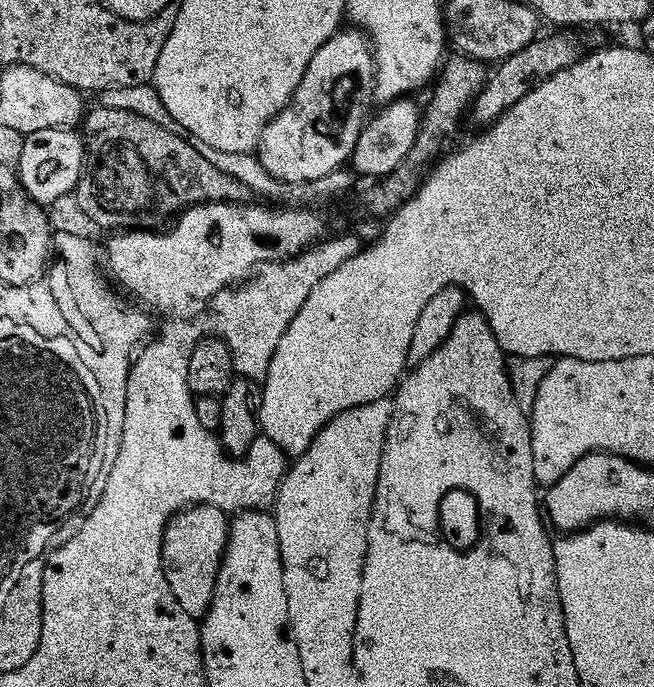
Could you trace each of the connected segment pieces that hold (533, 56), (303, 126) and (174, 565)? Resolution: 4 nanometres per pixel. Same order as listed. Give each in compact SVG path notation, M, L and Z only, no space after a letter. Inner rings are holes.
M556 30L553 36L537 38L528 43L522 50L510 54L495 65L496 73L489 75L484 81L482 90L470 105L470 117L479 126L492 124L514 102L518 102L529 90L548 76L558 74L558 70L566 70L574 62L578 62L585 51L584 44L572 30Z
M356 28L338 30L323 43L310 58L302 82L295 88L292 100L270 123L265 124L256 147L256 157L263 168L274 178L291 184L302 181L316 181L318 178L333 175L335 169L351 159L357 146L358 134L366 123L366 104L374 88L375 68L371 45L367 37Z
M192 504L168 520L162 534L162 574L170 594L186 610L186 614L203 618L214 594L220 563L224 561L224 548L228 545L229 513L218 506Z

